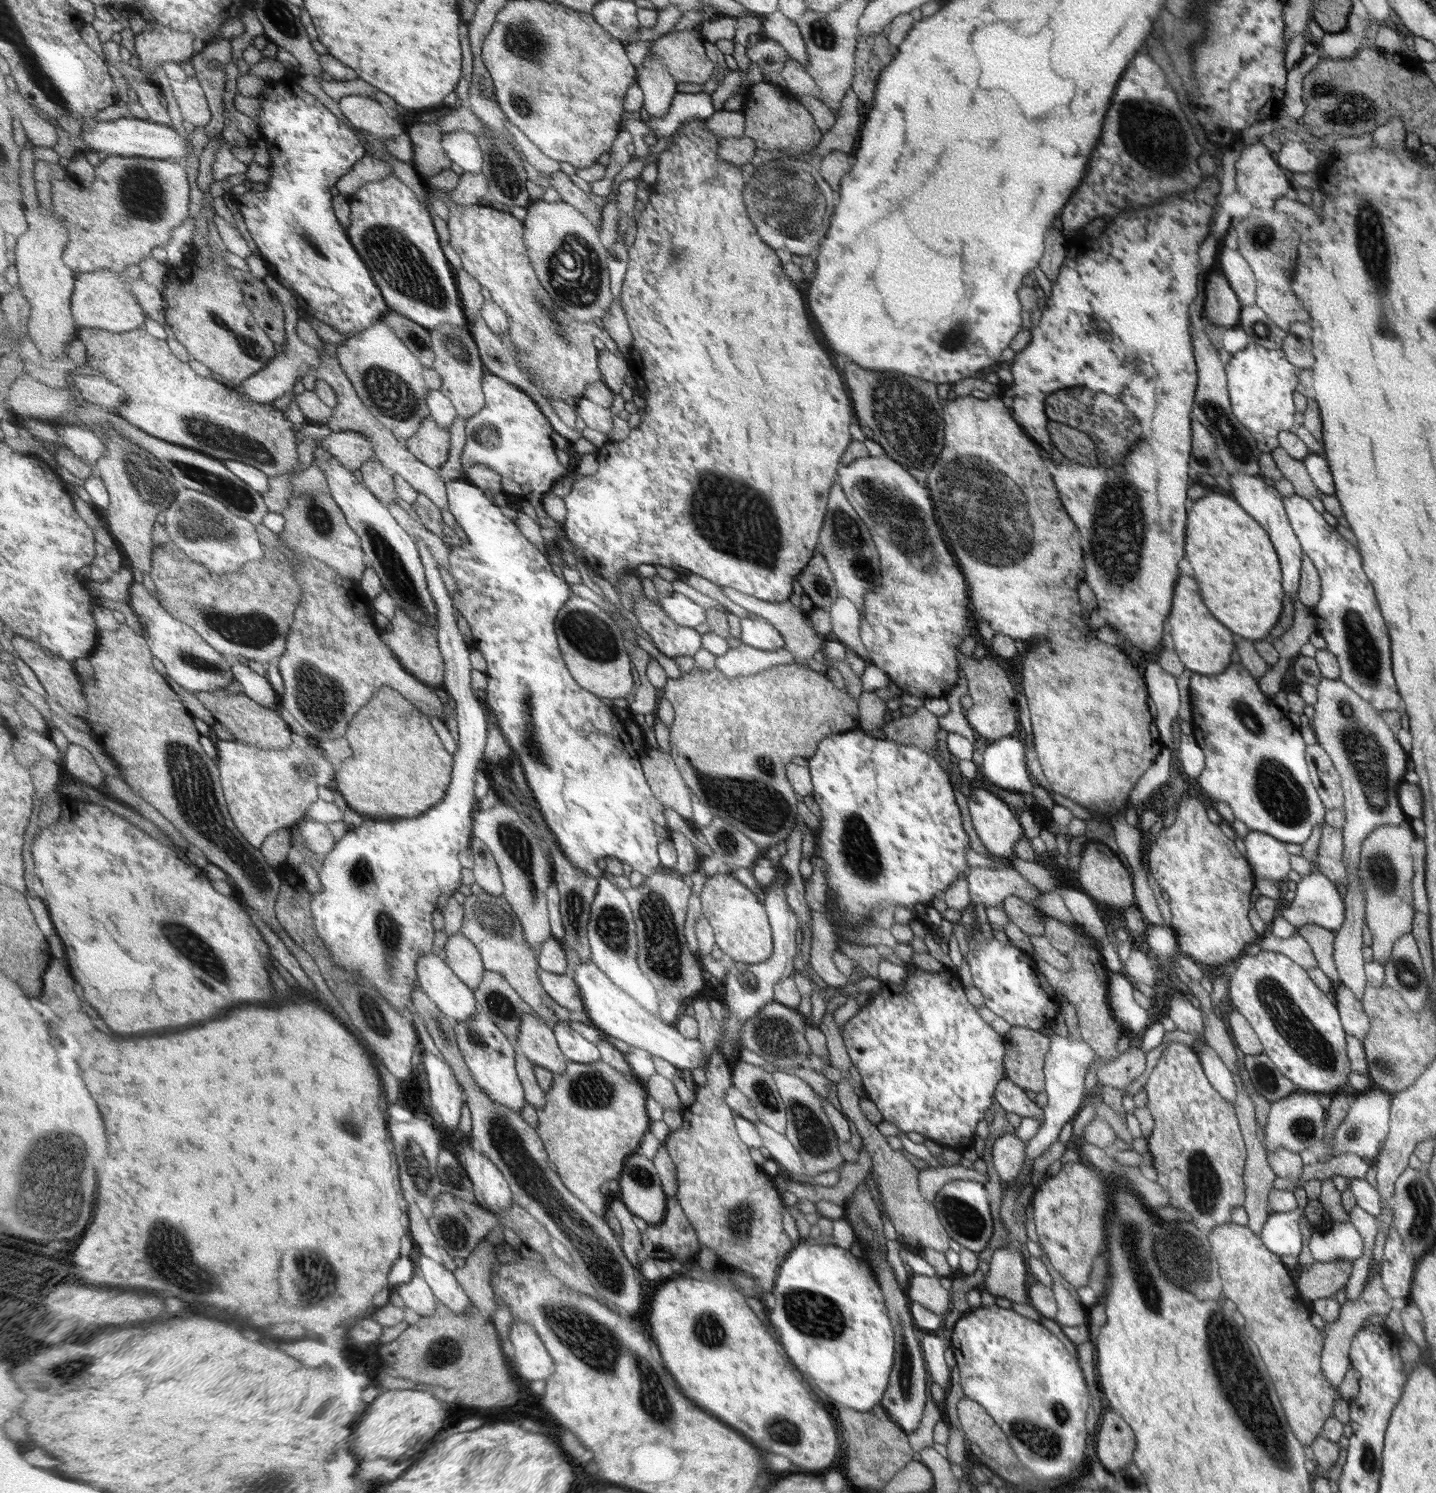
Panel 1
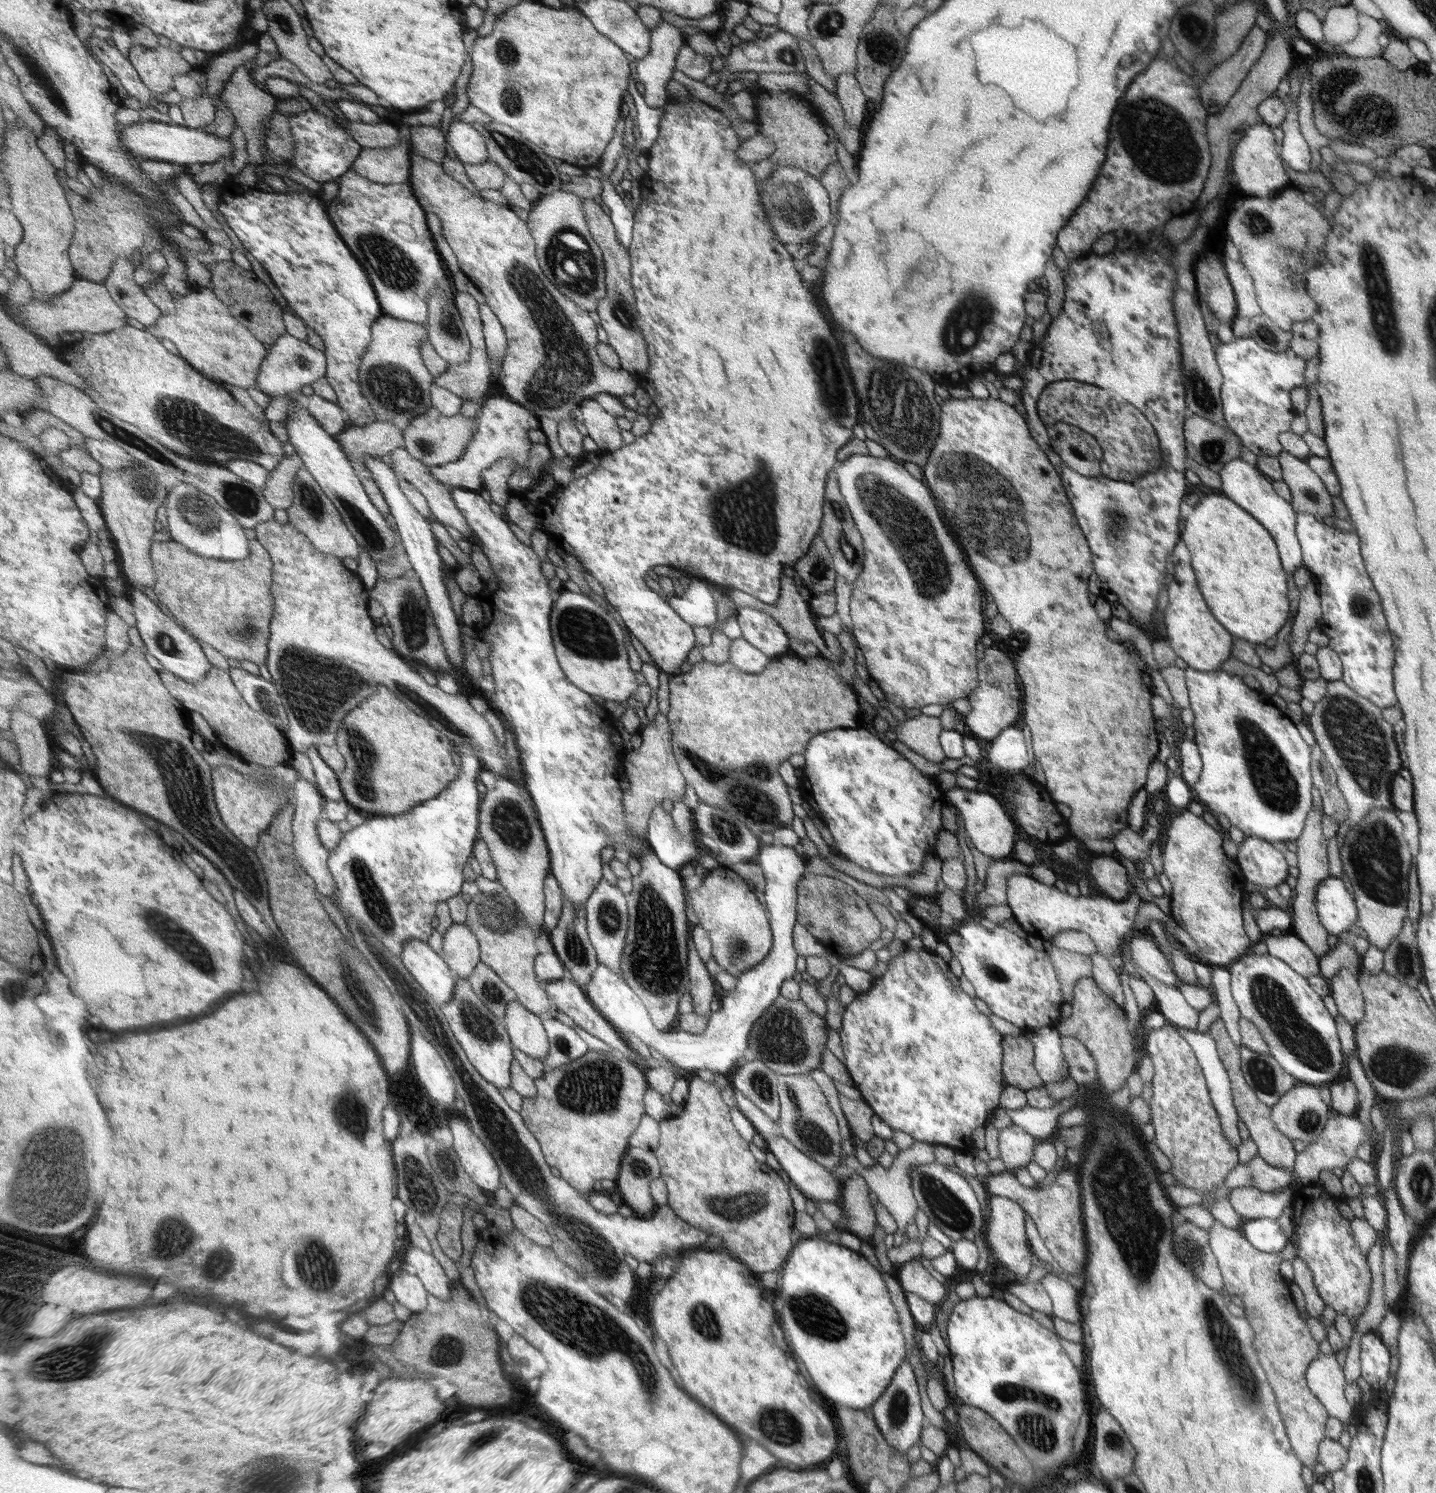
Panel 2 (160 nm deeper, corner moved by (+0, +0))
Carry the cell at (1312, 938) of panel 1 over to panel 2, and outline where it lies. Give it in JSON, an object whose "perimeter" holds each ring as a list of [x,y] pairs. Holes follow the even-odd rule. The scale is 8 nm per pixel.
{"perimeter":[[[1311,810],[1307,813],[1306,824],[1302,830],[1301,836],[1295,841],[1296,844],[1296,868],[1299,869],[1299,875],[1295,879],[1295,897],[1289,901],[1291,903],[1290,927],[1288,931],[1297,939],[1310,946],[1317,958],[1321,958],[1327,952],[1328,933],[1323,929],[1315,910],[1316,888],[1322,880],[1329,878],[1326,842],[1320,830],[1322,812]]]}

